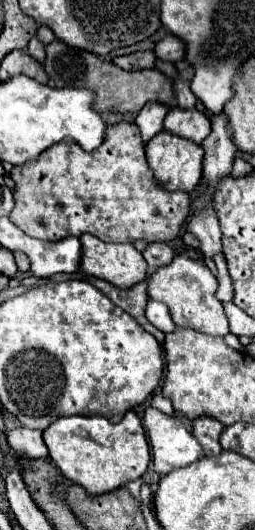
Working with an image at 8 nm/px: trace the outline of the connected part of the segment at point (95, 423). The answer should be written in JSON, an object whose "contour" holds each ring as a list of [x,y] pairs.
{"contour":[[[132,410],[126,412],[126,416],[118,424],[112,424],[104,416],[76,414],[76,416],[68,416],[68,418],[66,416],[58,418],[44,430],[44,442],[50,450],[50,460],[60,468],[60,472],[66,476],[66,480],[84,486],[90,494],[112,492],[112,490],[120,488],[122,484],[140,478],[146,472],[148,462],[150,462],[150,446],[146,440],[146,432],[144,432],[138,416]]]}

